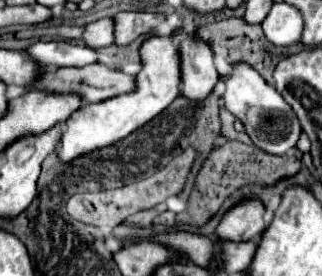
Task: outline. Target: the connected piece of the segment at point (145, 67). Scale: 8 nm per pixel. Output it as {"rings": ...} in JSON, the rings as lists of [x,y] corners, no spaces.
{"rings":[[[176,33],[168,37],[150,37],[140,47],[142,69],[136,75],[136,93],[122,93],[106,101],[84,105],[70,121],[62,133],[60,157],[62,161],[72,161],[82,153],[94,151],[98,147],[108,147],[122,137],[128,137],[134,129],[142,127],[146,121],[154,119],[166,105],[170,105],[180,95],[180,51],[174,43]]]}

